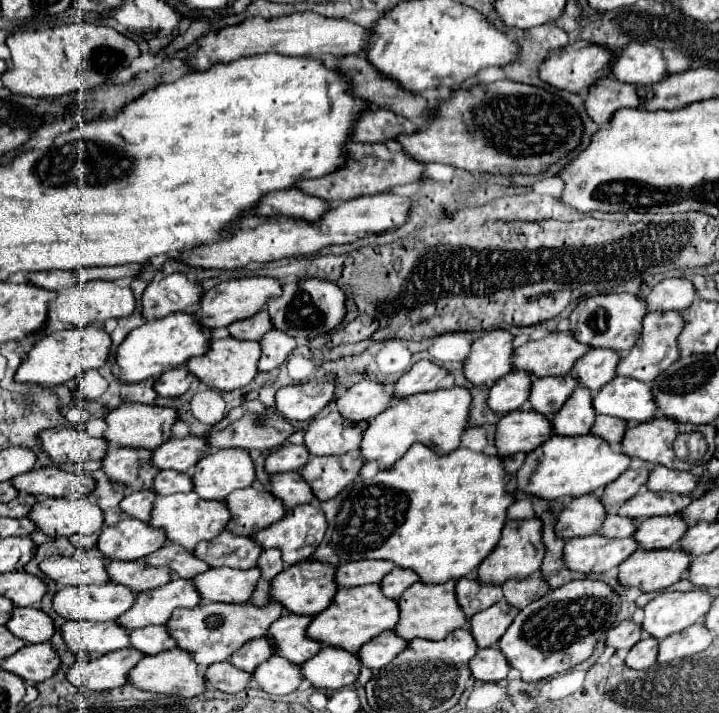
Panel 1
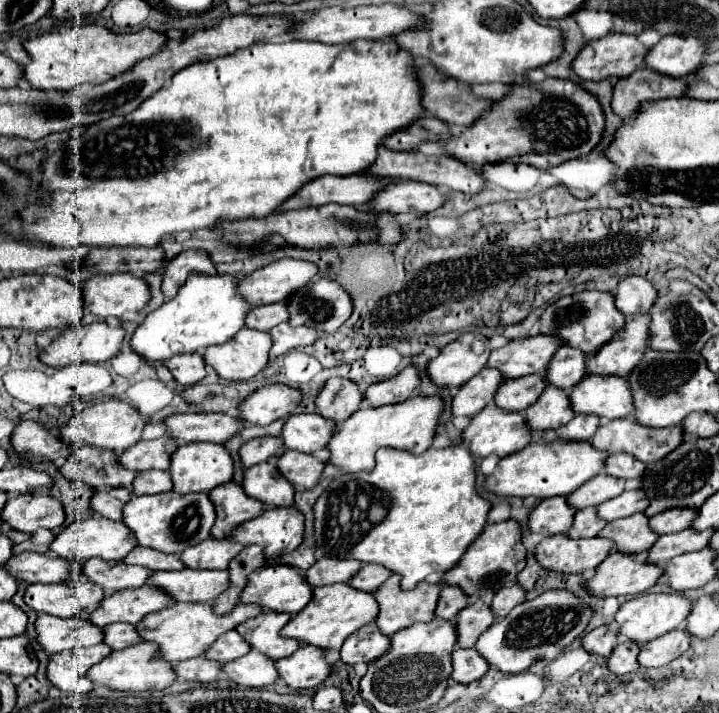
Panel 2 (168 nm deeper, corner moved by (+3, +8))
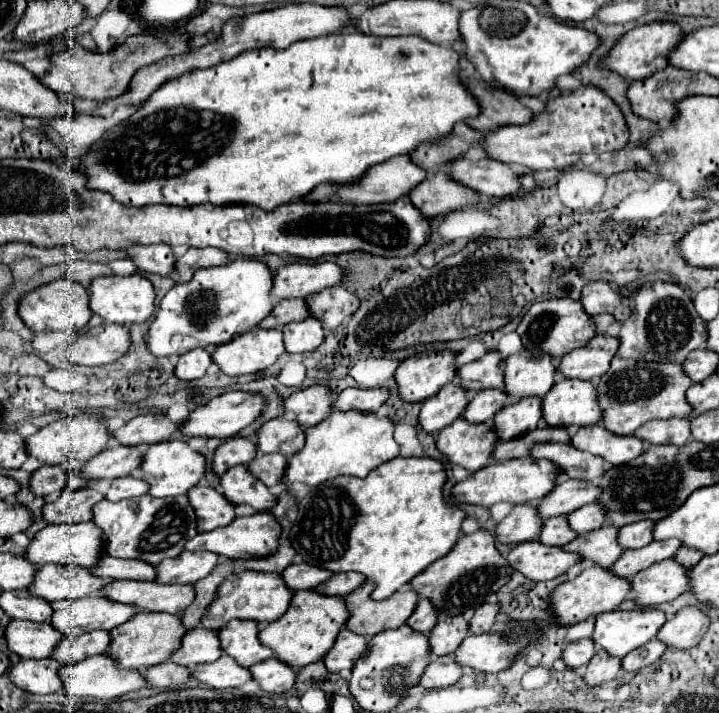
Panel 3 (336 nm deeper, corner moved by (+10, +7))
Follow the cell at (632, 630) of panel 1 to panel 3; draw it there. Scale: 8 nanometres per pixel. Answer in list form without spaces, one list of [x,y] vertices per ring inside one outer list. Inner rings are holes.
[[[589,638],[577,640],[577,642],[567,644],[567,648],[561,654],[561,660],[565,662],[567,668],[579,668],[579,666],[585,666],[593,658],[593,652],[595,652],[595,646]]]

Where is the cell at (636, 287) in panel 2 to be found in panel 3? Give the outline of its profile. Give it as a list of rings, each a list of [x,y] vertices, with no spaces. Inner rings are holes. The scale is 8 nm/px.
[[[601,280],[599,282],[589,282],[581,290],[579,302],[583,304],[583,310],[591,316],[609,312],[621,322],[621,318],[625,318],[625,314],[629,314],[629,306],[623,304],[619,292],[613,290],[609,282],[601,282]]]

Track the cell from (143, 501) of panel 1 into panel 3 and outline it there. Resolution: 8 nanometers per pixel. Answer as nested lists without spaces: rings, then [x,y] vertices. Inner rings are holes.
[[[85,486],[79,490],[63,490],[59,500],[47,502],[43,506],[43,520],[47,524],[87,522],[91,506],[101,500],[103,500],[103,494],[95,492],[91,486]]]

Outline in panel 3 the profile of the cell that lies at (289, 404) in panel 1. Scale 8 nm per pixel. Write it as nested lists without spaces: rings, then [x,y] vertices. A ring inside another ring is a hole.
[[[225,392],[221,396],[211,398],[207,404],[197,406],[189,416],[179,424],[179,432],[183,436],[207,436],[207,438],[231,438],[239,430],[243,430],[247,424],[259,418],[261,410],[265,406],[265,400],[261,394],[249,394],[249,392]]]

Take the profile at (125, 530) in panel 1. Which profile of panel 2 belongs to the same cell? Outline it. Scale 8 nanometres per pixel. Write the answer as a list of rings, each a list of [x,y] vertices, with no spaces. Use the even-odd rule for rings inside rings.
[[[92,517],[86,521],[78,521],[68,525],[52,543],[50,543],[50,551],[60,555],[62,559],[70,559],[70,561],[86,561],[90,557],[102,557],[106,561],[110,559],[124,559],[134,547],[138,545],[136,537],[132,535],[132,531],[122,523],[122,521],[110,521],[106,517]]]

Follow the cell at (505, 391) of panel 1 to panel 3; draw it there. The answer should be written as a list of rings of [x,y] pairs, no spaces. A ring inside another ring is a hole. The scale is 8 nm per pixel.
[[[445,384],[435,396],[427,398],[419,412],[419,426],[425,432],[437,434],[453,420],[457,420],[467,406],[467,392],[459,384]]]

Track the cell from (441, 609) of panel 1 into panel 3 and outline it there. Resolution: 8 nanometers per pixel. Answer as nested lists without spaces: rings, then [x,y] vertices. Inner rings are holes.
[[[363,582],[359,588],[345,596],[345,606],[349,610],[349,620],[345,626],[361,636],[375,636],[383,630],[403,626],[419,600],[419,594],[413,590],[401,590],[377,602],[369,598],[371,590],[373,584]]]

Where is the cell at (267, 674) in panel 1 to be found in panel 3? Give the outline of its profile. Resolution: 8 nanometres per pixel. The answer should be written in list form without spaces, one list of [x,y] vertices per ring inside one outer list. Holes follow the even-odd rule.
[[[221,656],[211,664],[197,664],[191,668],[191,678],[195,678],[201,686],[225,690],[237,688],[249,680],[249,670],[237,666],[233,658]]]

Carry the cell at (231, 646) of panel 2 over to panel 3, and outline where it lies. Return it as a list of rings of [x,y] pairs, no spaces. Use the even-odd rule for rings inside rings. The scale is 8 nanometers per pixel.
[[[205,628],[187,630],[181,638],[181,646],[171,654],[171,662],[181,666],[215,662],[221,656],[221,646],[217,644],[217,632]]]

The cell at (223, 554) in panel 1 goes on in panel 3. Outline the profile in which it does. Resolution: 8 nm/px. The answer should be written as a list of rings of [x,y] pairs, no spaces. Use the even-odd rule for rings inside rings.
[[[183,552],[177,558],[165,558],[155,566],[155,582],[159,584],[195,584],[205,578],[217,564],[217,556],[209,552]]]

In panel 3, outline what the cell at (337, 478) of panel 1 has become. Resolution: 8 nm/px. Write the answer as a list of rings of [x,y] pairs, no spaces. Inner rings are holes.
[[[257,454],[247,464],[247,470],[265,486],[275,486],[281,482],[285,466],[287,466],[287,458],[281,454]]]

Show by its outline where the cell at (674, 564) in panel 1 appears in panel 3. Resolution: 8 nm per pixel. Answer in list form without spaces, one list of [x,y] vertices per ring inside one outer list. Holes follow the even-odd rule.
[[[589,566],[575,580],[563,582],[551,592],[549,610],[559,626],[573,626],[601,612],[615,610],[627,598],[627,594],[629,594],[629,582],[625,578],[619,578],[601,566]]]

